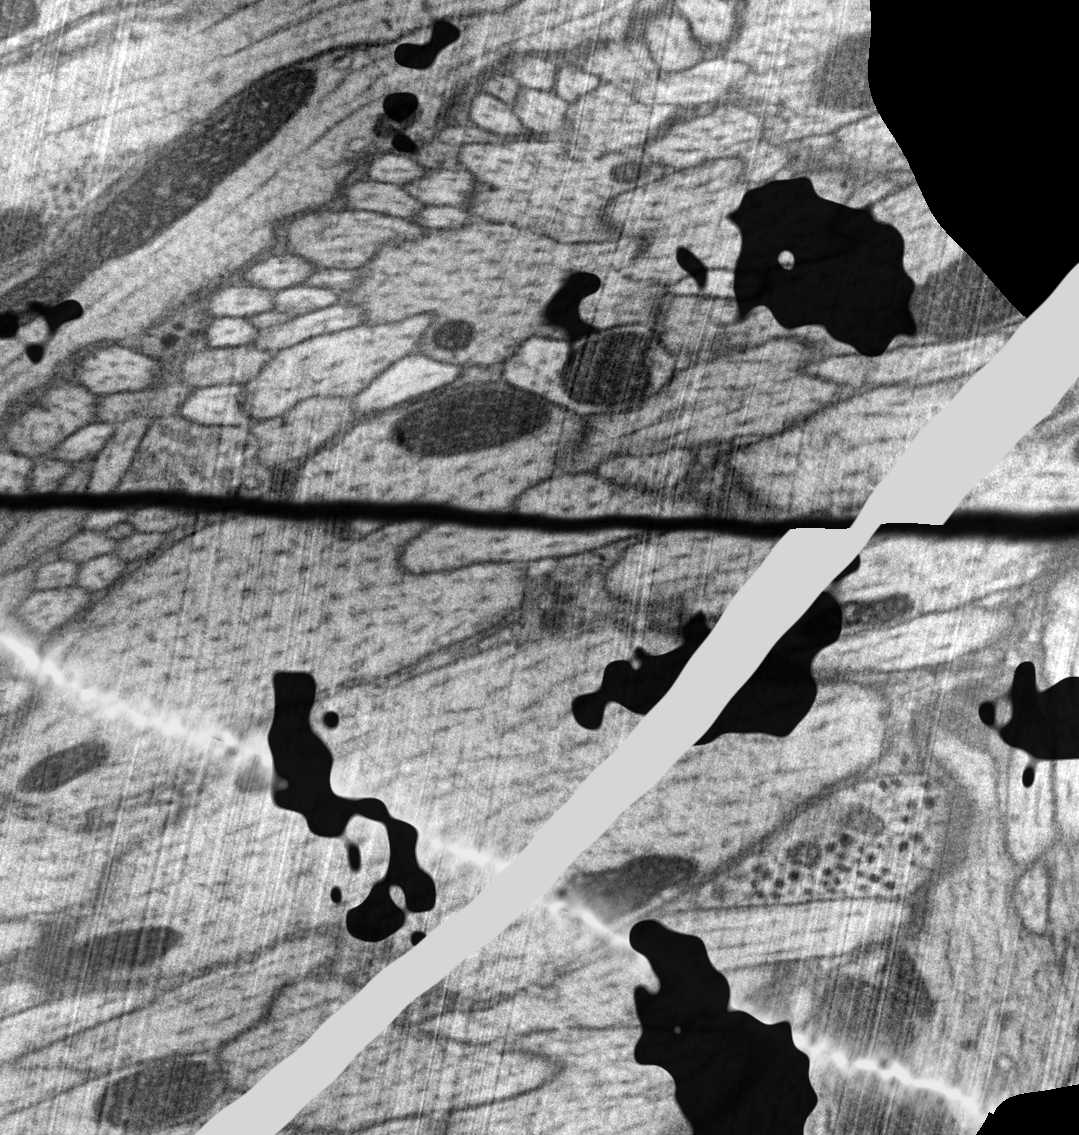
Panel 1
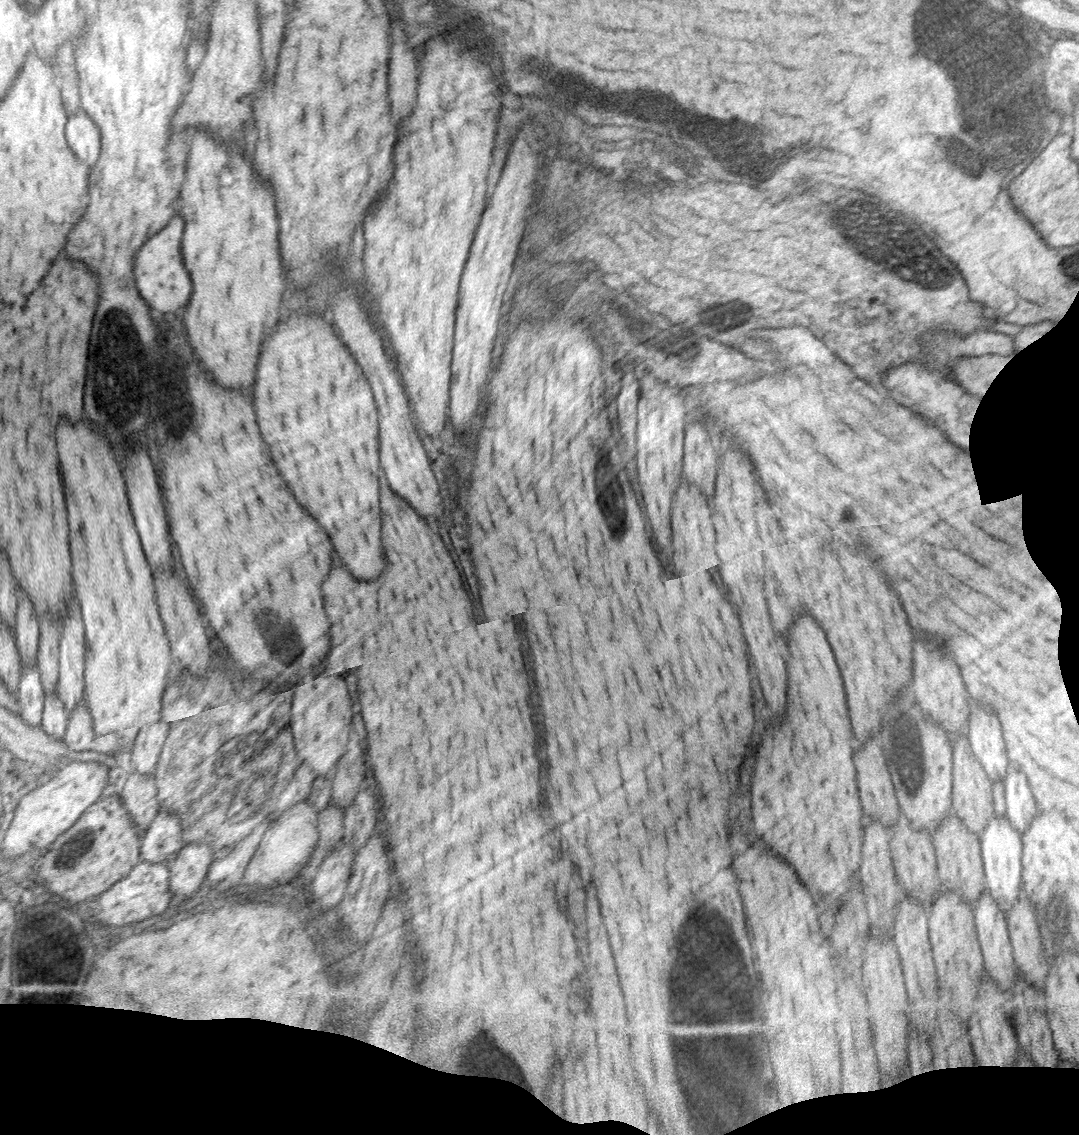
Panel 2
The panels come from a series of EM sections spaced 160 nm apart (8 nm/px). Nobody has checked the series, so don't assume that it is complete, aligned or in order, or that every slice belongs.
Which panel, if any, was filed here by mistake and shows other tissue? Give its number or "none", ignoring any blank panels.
none

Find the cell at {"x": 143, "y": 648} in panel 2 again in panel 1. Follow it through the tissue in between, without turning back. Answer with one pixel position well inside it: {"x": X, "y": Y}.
{"x": 342, "y": 363}

